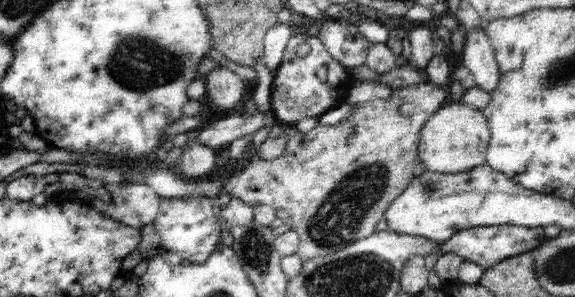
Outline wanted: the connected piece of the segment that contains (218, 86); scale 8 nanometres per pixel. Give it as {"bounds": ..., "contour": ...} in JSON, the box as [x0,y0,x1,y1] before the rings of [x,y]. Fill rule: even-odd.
{"bounds":[204,64,249,113],"contour":[[[222,64],[204,77],[207,94],[218,109],[225,113],[237,111],[249,99],[249,86],[242,78]]]}

